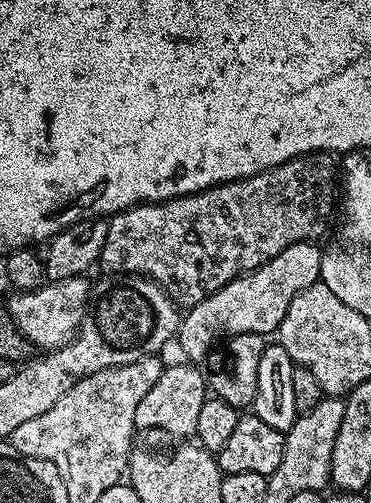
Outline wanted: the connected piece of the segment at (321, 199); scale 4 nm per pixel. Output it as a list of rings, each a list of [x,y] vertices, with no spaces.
[[[328,153],[300,154],[282,166],[264,170],[250,178],[222,182],[198,194],[130,206],[108,219],[107,240],[103,240],[99,259],[100,269],[105,269],[104,273],[109,276],[136,274],[149,278],[160,284],[178,307],[199,304],[241,274],[249,274],[267,264],[267,260],[279,256],[283,248],[320,239],[320,234],[330,229],[329,217],[333,214],[333,170],[335,174],[335,162]]]

